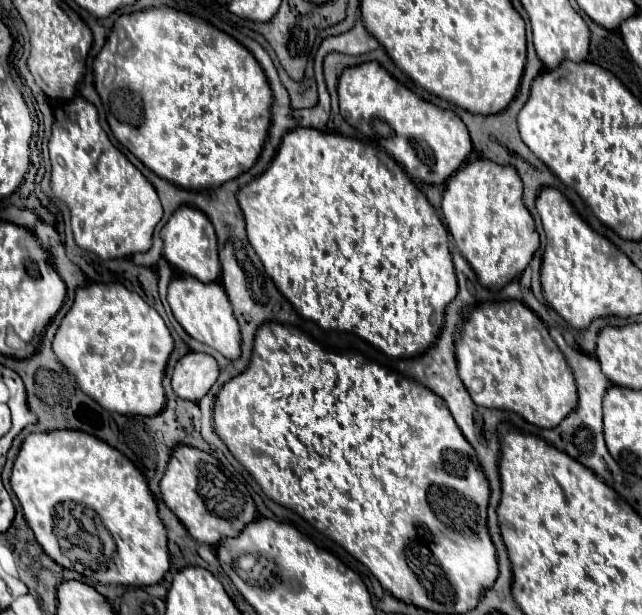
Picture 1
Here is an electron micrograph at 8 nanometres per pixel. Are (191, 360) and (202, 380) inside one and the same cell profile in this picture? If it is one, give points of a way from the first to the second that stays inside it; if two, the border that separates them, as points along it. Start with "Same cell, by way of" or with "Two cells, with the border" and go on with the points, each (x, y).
Same cell, by way of (197, 370)

